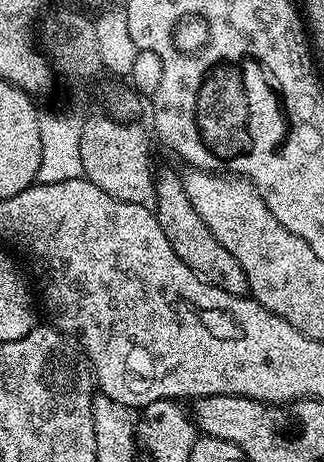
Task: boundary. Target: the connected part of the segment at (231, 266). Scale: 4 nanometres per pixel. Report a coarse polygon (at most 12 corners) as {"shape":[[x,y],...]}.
{"shape":[[171,168],[153,209],[177,258],[225,294],[247,296],[241,262],[213,238]]}

